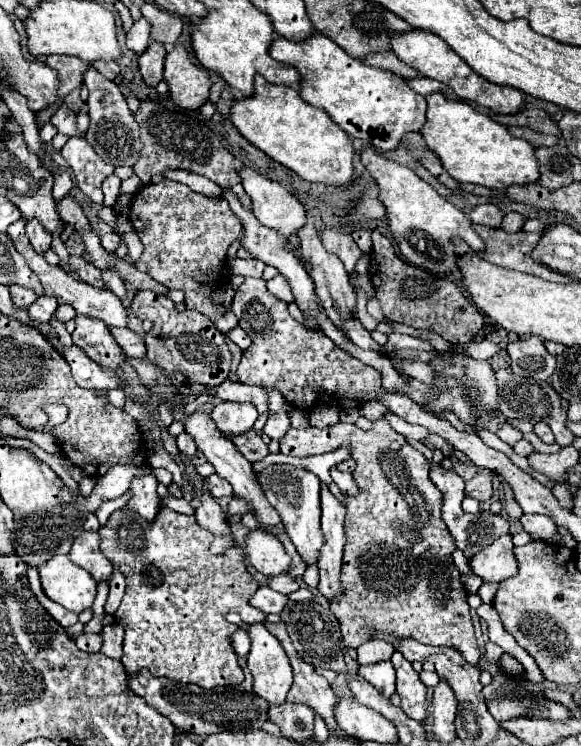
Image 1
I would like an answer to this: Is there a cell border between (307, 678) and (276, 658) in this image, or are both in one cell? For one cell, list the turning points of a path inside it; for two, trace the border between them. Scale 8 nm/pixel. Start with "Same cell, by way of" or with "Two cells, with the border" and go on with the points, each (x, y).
Two cells, with the border (264, 623), (264, 627), (279, 640), (290, 660), (294, 682), (289, 690), (286, 701)

